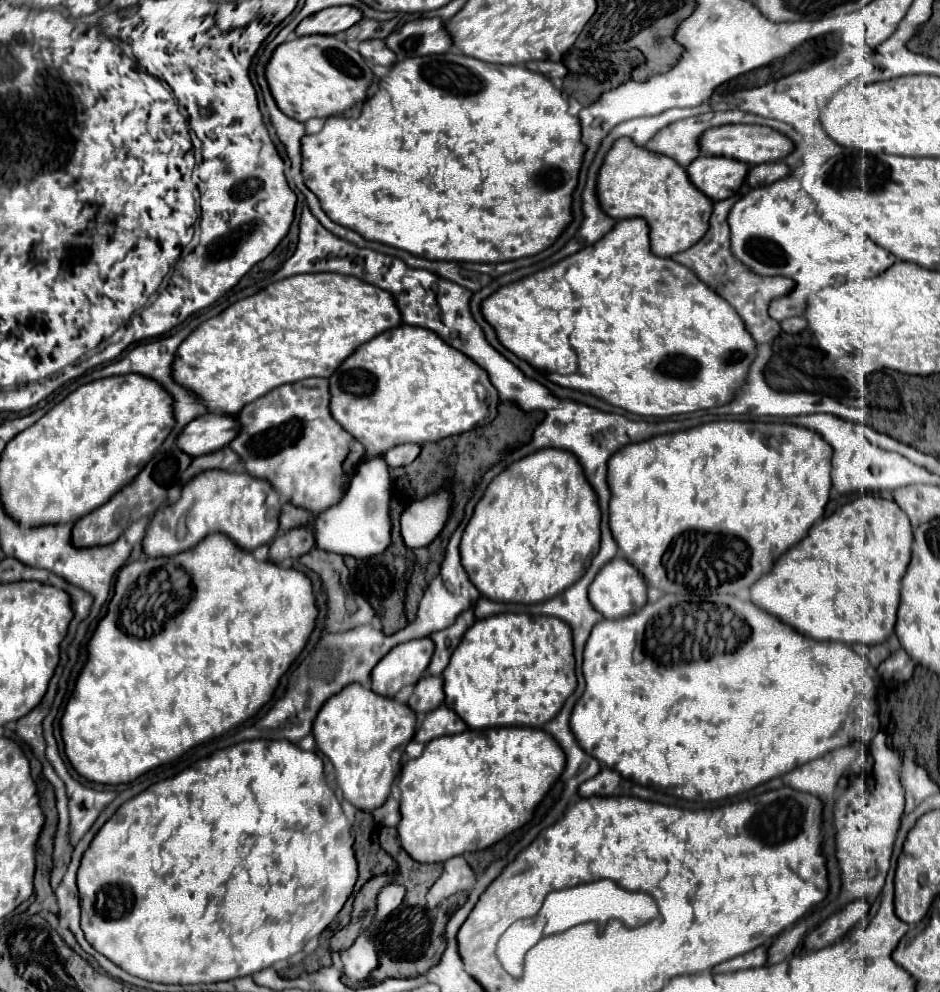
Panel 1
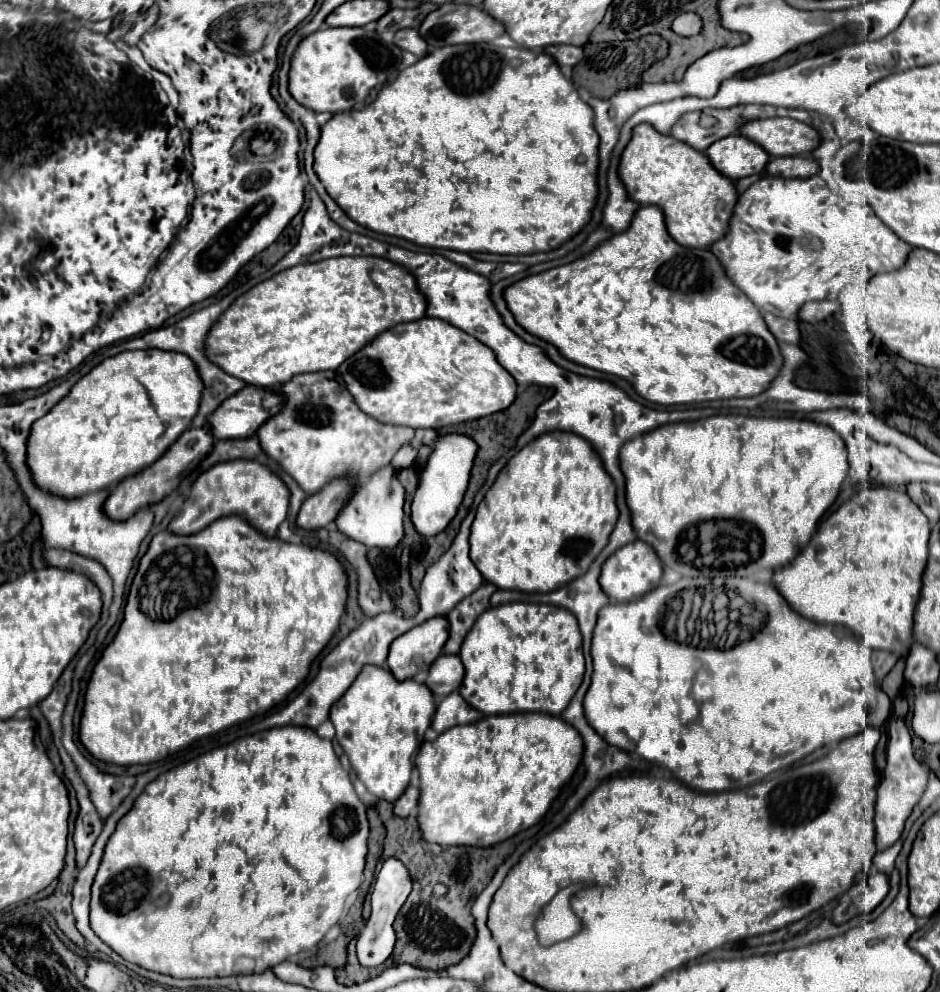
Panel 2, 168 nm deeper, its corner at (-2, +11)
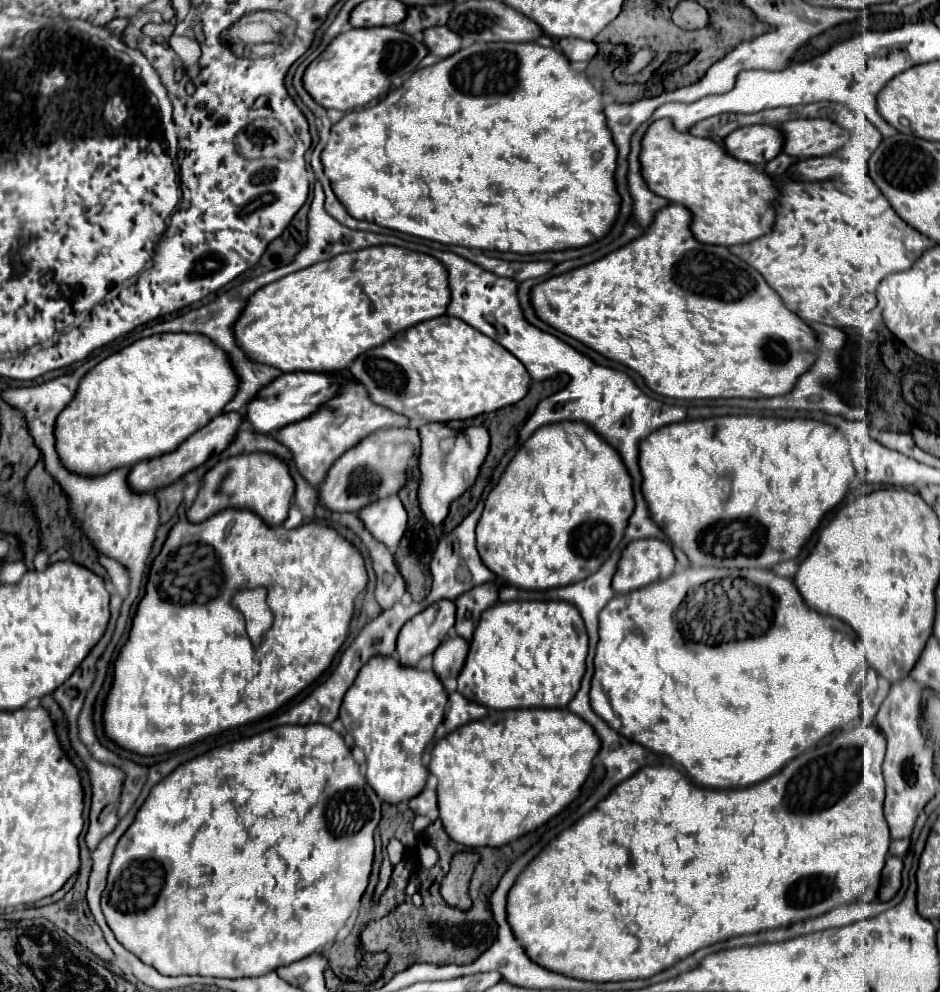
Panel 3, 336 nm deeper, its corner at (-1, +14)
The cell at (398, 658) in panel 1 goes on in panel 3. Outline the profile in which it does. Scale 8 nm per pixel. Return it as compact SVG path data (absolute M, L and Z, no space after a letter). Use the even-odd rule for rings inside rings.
M440 600L424 608L420 614L416 614L416 618L408 620L398 636L396 650L400 664L416 666L420 658L432 654L454 626L454 616L456 604L452 600Z

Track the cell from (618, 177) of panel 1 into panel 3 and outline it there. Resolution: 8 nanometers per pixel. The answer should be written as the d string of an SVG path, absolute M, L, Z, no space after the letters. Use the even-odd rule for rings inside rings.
M656 120L644 140L642 140L642 176L648 182L650 190L658 196L664 196L670 202L686 206L694 220L692 220L692 232L698 242L702 244L718 244L718 246L736 246L736 244L748 244L764 234L768 234L776 222L776 204L780 198L778 184L758 166L748 164L744 160L738 160L728 154L728 150L712 142L708 138L692 136L688 132L678 132L672 126L672 120Z

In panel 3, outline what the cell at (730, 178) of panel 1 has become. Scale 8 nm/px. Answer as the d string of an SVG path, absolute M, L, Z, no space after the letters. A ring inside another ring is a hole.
M754 124L738 128L724 140L726 150L738 160L764 166L784 150L784 132L778 126Z

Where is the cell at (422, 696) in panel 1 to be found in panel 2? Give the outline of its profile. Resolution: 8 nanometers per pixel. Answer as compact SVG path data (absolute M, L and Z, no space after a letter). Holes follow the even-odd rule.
M441 655L433 661L425 685L431 689L433 695L445 697L459 689L463 681L463 665L457 655Z

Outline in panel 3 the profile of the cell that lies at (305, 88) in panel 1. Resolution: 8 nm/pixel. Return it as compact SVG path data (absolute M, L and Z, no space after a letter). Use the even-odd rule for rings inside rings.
M352 28L348 32L342 32L338 38L334 38L334 42L326 48L326 52L322 52L322 56L308 66L304 74L304 86L310 92L310 96L324 108L352 112L356 108L364 108L368 102L386 94L392 88L392 80L396 76L402 78L420 70L420 62L426 56L428 56L428 48L422 42L414 40L410 34L400 32L398 28Z

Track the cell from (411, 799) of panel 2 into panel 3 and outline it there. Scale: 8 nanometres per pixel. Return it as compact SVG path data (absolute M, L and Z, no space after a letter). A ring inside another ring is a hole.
M430 776L426 788L422 790L422 794L418 794L416 798L412 798L408 802L410 810L422 816L428 816L430 820L438 818L438 806L436 806L436 778Z

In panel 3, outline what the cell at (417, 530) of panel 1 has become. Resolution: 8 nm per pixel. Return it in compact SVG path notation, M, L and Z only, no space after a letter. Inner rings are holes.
M424 424L420 426L420 438L422 438L422 452L420 452L420 508L424 518L432 526L440 526L444 518L448 516L450 504L460 498L476 480L480 466L484 464L488 450L490 450L490 434L484 426L470 426L460 432L450 430L446 424Z

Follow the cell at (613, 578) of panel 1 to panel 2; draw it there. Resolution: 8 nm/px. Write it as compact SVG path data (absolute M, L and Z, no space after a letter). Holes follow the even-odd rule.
M633 541L623 545L621 549L617 549L603 565L601 569L601 577L599 577L599 585L601 589L609 595L609 599L625 603L625 601L633 601L645 593L649 593L649 589L655 589L659 585L659 579L663 575L663 567L659 557L655 555L655 551L643 543L643 541Z

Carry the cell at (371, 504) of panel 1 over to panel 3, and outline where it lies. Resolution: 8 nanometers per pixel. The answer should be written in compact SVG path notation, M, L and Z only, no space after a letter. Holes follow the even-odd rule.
M388 496L366 506L364 510L360 510L360 518L370 534L376 540L384 542L388 548L398 546L408 524L408 514L398 496Z

